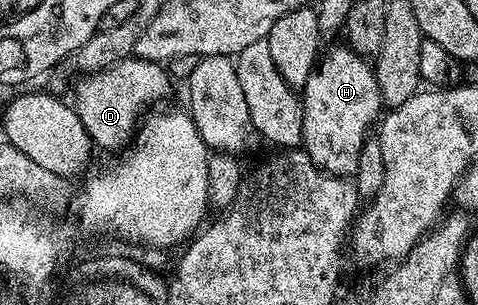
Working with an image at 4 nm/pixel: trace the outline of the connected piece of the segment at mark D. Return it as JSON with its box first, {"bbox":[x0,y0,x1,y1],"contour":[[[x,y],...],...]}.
{"bbox":[72,56,174,150],"contour":[[[137,56],[125,58],[95,74],[77,79],[72,105],[88,132],[91,143],[102,150],[123,149],[132,139],[140,122],[140,115],[152,104],[166,99],[174,86],[168,70],[159,62],[146,61]]]}

